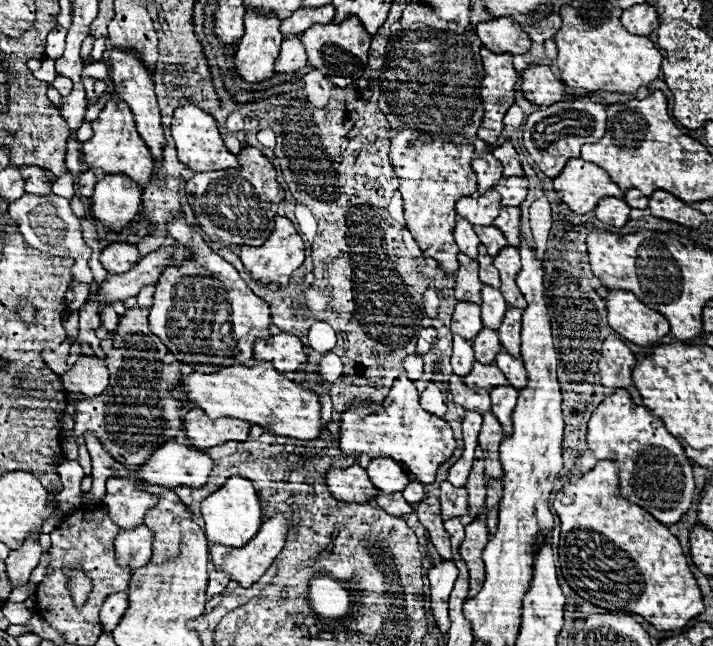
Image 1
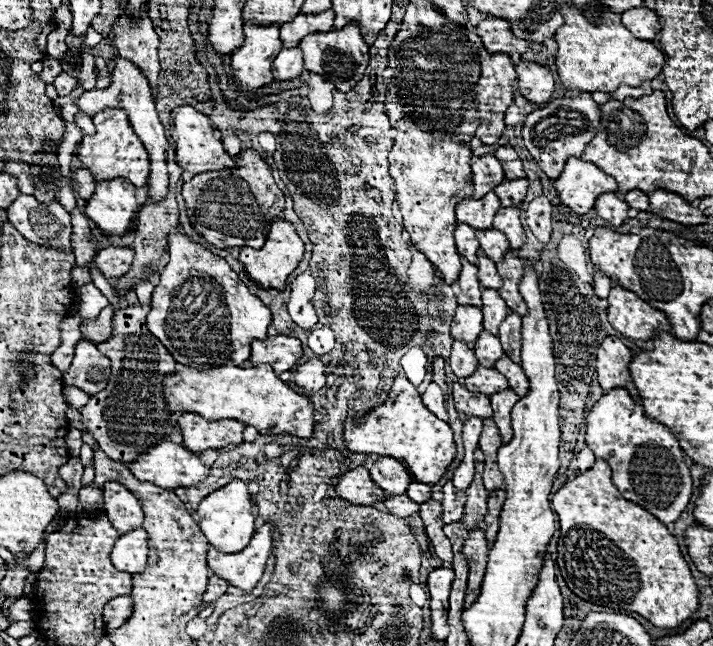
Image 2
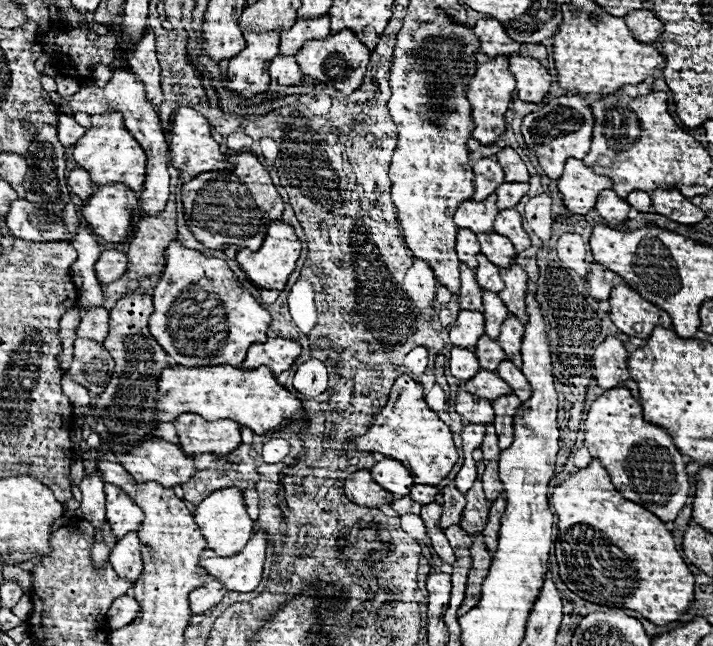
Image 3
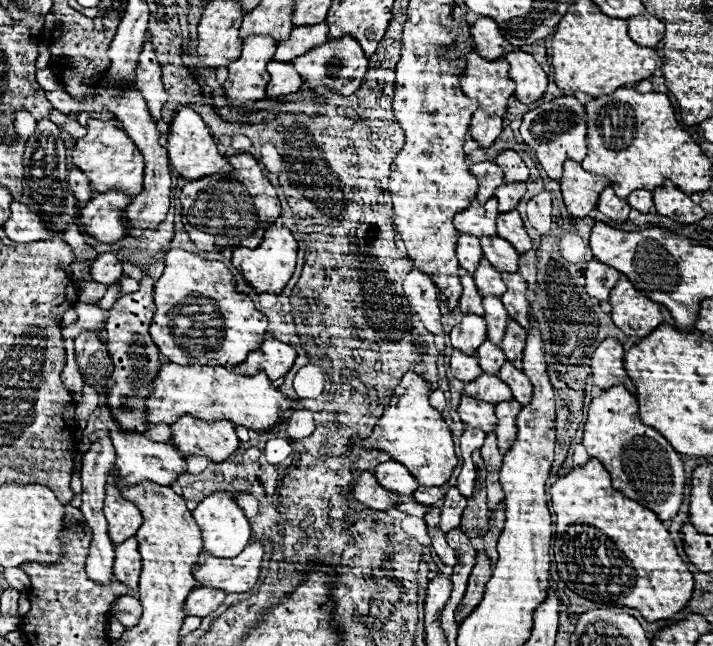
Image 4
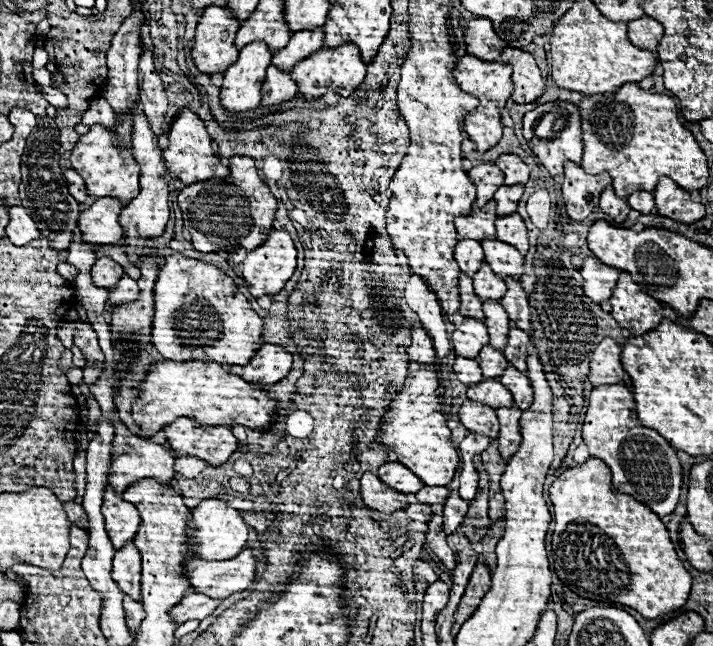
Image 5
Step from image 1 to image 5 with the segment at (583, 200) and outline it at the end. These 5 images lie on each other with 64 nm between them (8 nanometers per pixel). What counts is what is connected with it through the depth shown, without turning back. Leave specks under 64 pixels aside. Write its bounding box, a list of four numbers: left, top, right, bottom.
[562,162,610,222]

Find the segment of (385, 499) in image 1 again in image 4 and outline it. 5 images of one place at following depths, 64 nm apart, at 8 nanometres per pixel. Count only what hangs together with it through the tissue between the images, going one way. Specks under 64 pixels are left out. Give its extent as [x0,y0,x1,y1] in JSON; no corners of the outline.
[396,502,428,518]

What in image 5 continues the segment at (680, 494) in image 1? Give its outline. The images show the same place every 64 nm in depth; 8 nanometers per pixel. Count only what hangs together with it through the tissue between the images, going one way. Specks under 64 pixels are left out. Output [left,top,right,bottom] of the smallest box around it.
[582,384,682,516]

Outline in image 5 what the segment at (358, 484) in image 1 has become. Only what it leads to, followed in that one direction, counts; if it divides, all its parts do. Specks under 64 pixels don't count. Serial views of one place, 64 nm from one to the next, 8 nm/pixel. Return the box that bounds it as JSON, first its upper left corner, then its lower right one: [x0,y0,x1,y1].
[360,472,410,514]

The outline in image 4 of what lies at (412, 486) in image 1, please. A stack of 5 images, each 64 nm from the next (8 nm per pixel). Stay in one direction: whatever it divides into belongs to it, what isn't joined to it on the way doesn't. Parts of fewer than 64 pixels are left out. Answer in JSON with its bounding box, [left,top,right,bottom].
[414,486,444,506]

